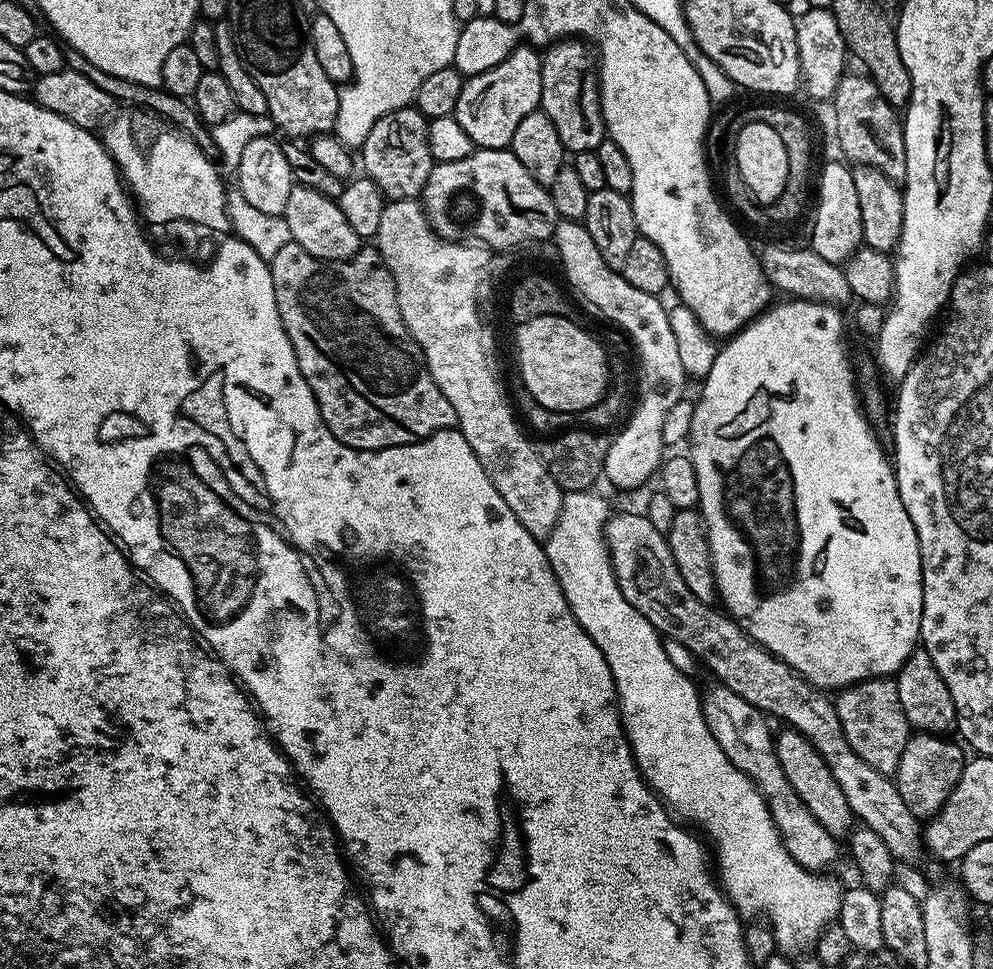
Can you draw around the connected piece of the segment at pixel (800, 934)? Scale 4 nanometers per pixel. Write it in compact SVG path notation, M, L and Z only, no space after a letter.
M589 490L565 495L560 517L544 544L544 552L548 555L554 578L558 578L558 586L578 626L582 626L582 630L594 638L594 646L602 650L602 658L606 658L606 666L610 666L616 687L616 702L620 705L620 720L624 724L624 733L640 775L681 821L689 825L697 824L692 826L703 833L714 853L718 883L741 917L766 918L781 953L803 953L811 949L825 928L839 917L842 888L828 874L809 872L790 856L778 834L768 803L757 790L756 783L734 767L726 754L722 754L722 746L714 742L714 734L710 734L700 709L701 693L698 688L696 692L692 685L693 677L682 674L670 662L656 627L642 618L642 614L638 614L630 602L626 602L612 569L608 542L604 539L604 525L608 523L610 509L598 493Z

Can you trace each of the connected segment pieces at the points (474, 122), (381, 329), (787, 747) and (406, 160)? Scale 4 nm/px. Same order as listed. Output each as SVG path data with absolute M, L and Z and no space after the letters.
M518 46L506 59L500 60L498 66L463 81L454 115L458 126L470 134L476 148L508 148L514 138L514 130L518 130L518 122L522 122L526 114L539 109L542 94L541 59L541 53L535 47Z
M293 242L282 246L282 250L278 250L278 254L274 254L274 258L268 261L268 269L270 278L274 282L274 302L278 302L278 314L282 318L282 326L290 338L294 358L298 358L298 370L302 370L302 378L306 378L306 386L310 386L318 410L322 414L330 434L334 434L334 438L338 438L338 442L356 449L357 452L376 452L380 448L413 444L419 440L425 440L427 436L435 432L457 427L454 406L450 406L450 402L446 402L446 394L442 394L442 390L438 390L438 382L434 382L422 350L402 318L402 310L398 306L396 283L390 270L384 264L382 254L375 246L360 247L349 260L323 260L314 258L314 254L302 250L302 246Z
M785 727L783 731L777 731L774 739L778 762L782 766L782 774L786 774L786 782L790 782L790 786L794 786L794 794L798 794L798 798L802 798L802 802L810 810L810 814L814 814L814 818L818 818L818 822L822 822L822 826L829 834L837 838L843 837L853 827L854 817L846 802L846 794L842 794L842 786L838 786L834 774L830 774L830 766L826 762L826 758L822 758L822 754L818 754L815 746L801 732L790 727Z
M415 106L399 108L378 118L378 122L370 126L370 134L366 134L366 142L360 145L358 160L359 163L360 160L364 163L363 175L371 178L388 200L414 200L423 193L434 163L428 141L428 122L429 119Z

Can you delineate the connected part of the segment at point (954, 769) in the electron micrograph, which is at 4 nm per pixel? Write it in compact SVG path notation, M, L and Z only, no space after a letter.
M927 734L909 735L894 779L898 786L898 794L902 794L906 806L910 806L917 818L935 816L946 802L946 798L950 798L966 763L963 751L965 752L965 749L952 738Z

